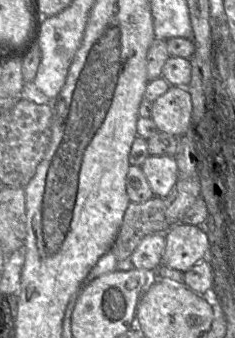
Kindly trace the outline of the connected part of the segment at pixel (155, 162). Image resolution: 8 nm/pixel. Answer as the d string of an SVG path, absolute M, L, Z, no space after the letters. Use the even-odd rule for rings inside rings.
M149 155L140 167L156 197L164 199L178 180L178 168L174 156Z

